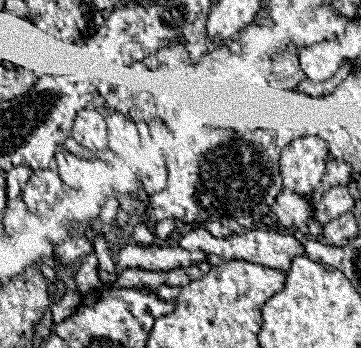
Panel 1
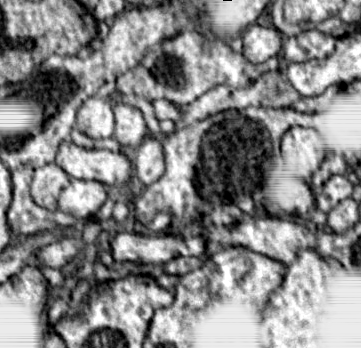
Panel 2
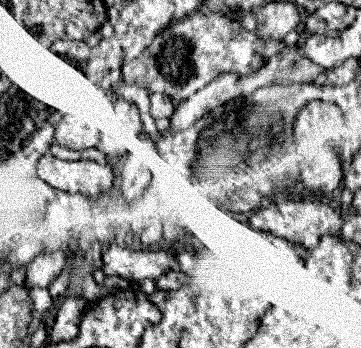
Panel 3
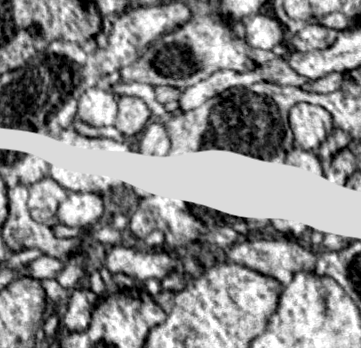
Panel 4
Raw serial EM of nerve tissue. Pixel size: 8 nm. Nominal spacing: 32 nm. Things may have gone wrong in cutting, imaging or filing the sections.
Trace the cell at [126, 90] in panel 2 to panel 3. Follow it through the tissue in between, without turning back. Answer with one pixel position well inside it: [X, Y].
[188, 56]

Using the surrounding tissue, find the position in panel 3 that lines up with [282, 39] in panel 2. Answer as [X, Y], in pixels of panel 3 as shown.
[301, 12]

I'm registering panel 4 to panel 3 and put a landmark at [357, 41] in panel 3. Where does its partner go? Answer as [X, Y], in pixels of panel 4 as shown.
[339, 58]

